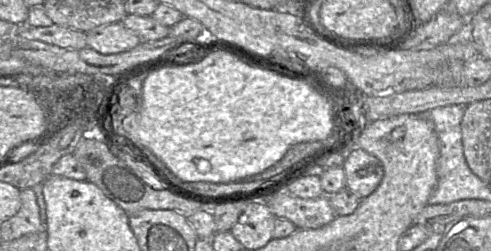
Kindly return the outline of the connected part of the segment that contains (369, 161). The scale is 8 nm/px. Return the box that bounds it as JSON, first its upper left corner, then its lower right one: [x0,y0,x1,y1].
[343,148,384,198]

